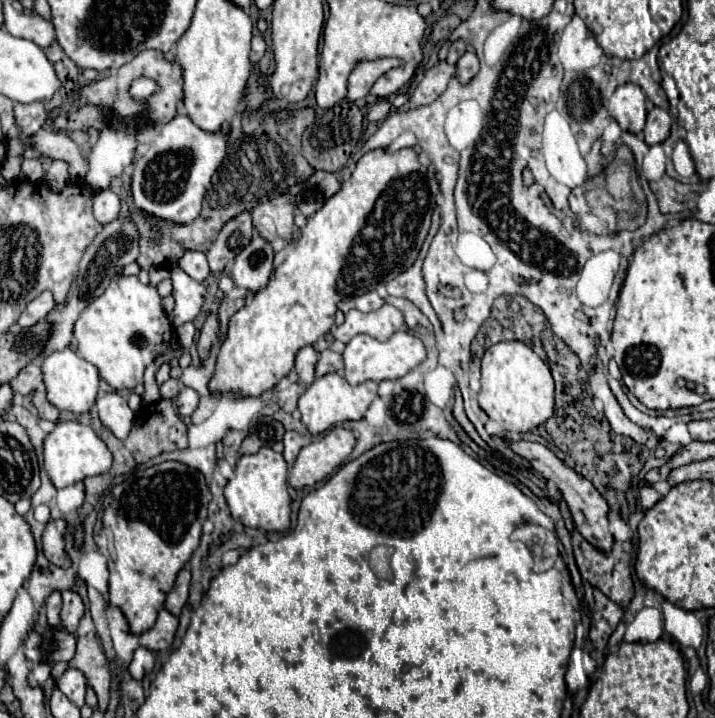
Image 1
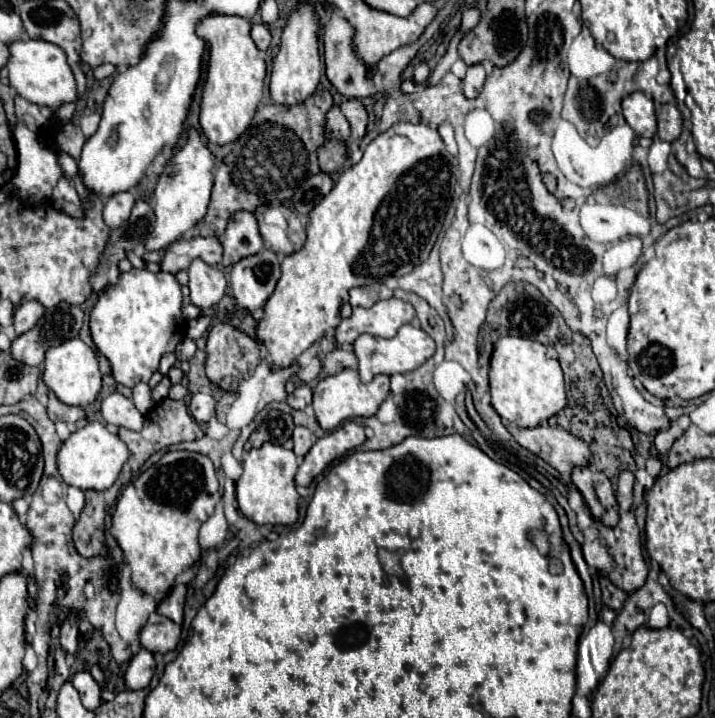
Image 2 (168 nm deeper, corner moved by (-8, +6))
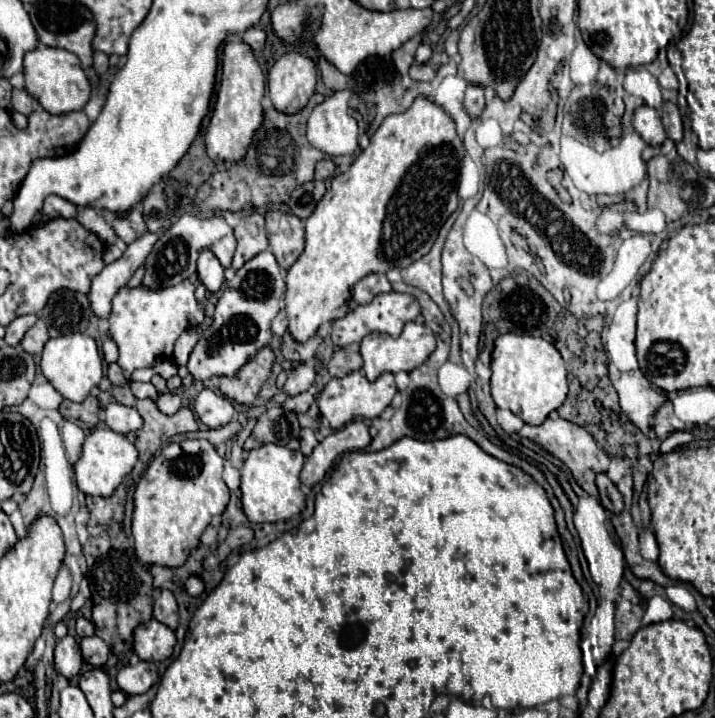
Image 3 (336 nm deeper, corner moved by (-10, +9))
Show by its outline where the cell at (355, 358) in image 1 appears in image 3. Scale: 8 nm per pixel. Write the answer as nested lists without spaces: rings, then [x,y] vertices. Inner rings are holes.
[[[407,323],[403,327],[403,333],[399,337],[391,337],[387,333],[369,333],[363,341],[361,341],[361,355],[363,355],[363,369],[367,373],[369,381],[375,381],[381,373],[389,371],[389,373],[399,373],[399,371],[413,371],[415,367],[419,367],[431,353],[435,351],[435,335],[433,331],[423,325],[423,323]]]

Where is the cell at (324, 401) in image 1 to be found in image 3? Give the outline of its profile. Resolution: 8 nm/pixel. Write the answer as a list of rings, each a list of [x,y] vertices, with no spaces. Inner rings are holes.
[[[353,371],[347,377],[341,379],[331,379],[325,389],[319,395],[319,409],[321,409],[321,417],[333,427],[333,429],[343,429],[345,423],[349,423],[355,417],[379,417],[391,403],[393,395],[397,393],[395,381],[393,381],[393,373],[383,373],[377,381],[367,381],[365,375],[361,375],[359,371]]]

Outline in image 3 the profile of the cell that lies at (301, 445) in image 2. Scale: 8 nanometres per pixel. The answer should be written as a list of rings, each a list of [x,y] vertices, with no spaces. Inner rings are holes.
[[[301,429],[301,433],[299,433],[299,443],[301,443],[301,453],[307,457],[307,455],[311,455],[311,451],[315,449],[315,445],[317,445],[319,441],[317,441],[313,429]]]

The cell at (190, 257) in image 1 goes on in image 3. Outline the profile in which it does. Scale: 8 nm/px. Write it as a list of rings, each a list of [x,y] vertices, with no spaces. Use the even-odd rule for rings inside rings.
[[[183,213],[153,245],[151,253],[147,255],[143,267],[145,267],[145,275],[143,275],[143,285],[159,291],[165,287],[173,287],[185,279],[189,279],[195,273],[195,263],[197,257],[203,249],[209,249],[217,255],[217,259],[221,261],[223,267],[231,265],[233,253],[235,253],[235,235],[233,229],[227,225],[227,221],[219,215],[213,217],[197,217],[197,215],[187,215]]]

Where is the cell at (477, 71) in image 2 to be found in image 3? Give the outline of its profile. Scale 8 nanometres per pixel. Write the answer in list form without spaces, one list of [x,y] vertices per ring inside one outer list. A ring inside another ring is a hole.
[[[467,85],[465,99],[463,99],[463,109],[467,111],[467,115],[469,115],[471,119],[477,119],[477,117],[481,117],[483,107],[485,107],[483,89],[481,89],[481,87],[475,87],[475,85]]]

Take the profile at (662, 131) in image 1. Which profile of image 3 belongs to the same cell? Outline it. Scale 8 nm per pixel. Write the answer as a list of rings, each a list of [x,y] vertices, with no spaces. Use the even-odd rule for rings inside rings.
[[[663,103],[663,111],[661,111],[661,119],[663,119],[663,125],[665,125],[665,131],[667,131],[667,137],[675,143],[681,141],[683,137],[683,123],[681,123],[681,115],[679,115],[679,109],[675,103]]]

